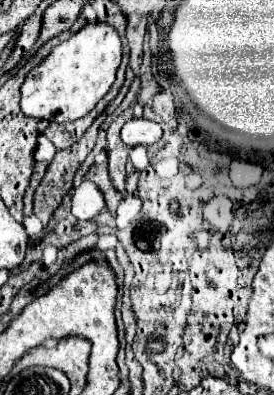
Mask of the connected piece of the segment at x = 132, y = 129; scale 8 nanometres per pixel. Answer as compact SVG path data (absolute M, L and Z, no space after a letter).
M133 118L133 120L125 122L125 126L121 128L121 140L127 146L155 144L155 142L159 142L161 134L163 134L161 126L153 120L147 120L147 118Z

